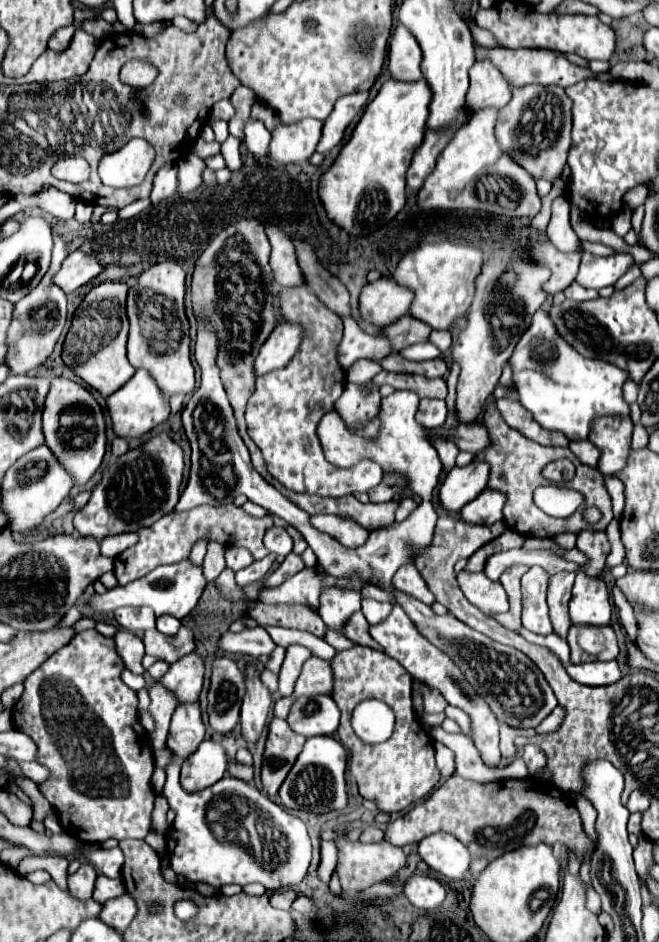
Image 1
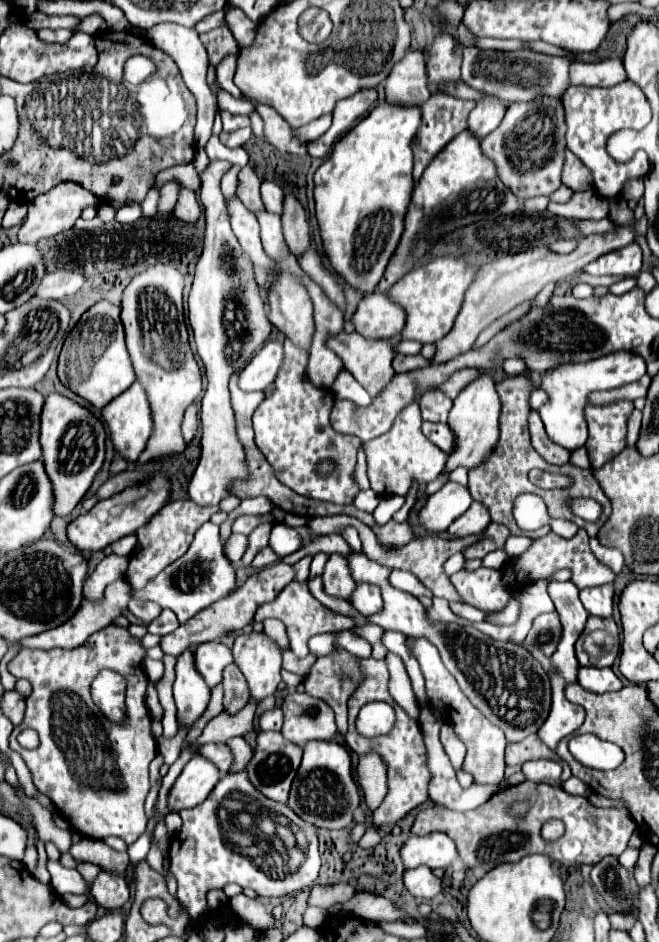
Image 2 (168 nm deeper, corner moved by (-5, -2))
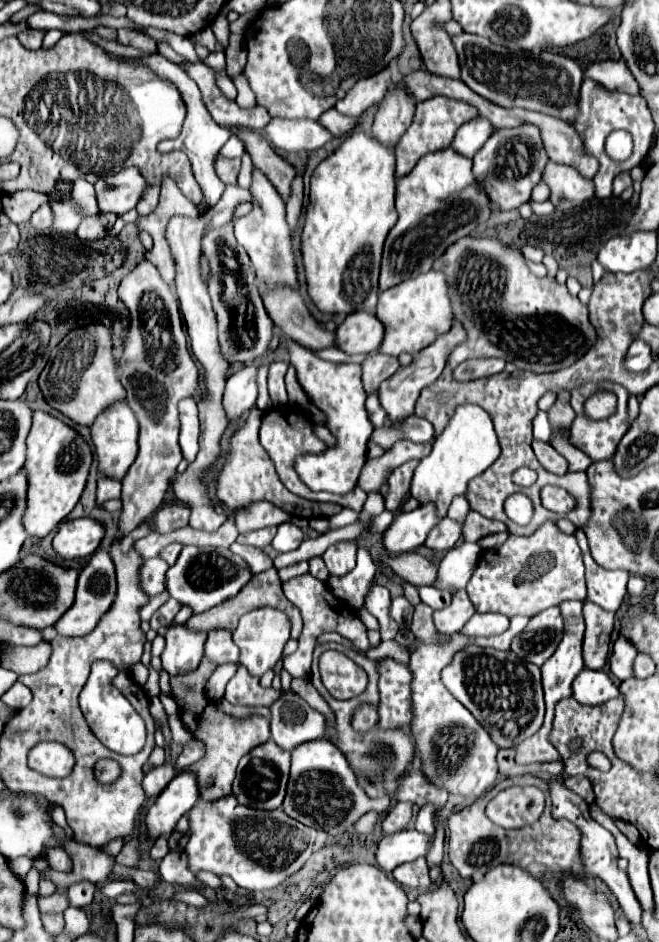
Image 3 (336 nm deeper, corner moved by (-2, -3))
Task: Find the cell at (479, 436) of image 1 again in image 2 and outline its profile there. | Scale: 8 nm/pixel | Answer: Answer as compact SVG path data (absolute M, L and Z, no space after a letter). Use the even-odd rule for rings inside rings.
M424 421L422 423L422 433L442 451L450 451L452 449L452 431L446 423L430 423Z

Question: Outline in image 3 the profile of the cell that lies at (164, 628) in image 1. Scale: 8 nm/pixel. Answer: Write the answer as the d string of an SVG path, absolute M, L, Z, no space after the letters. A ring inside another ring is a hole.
M169 598L169 600L153 614L153 618L151 618L151 628L153 628L153 630L159 630L161 626L169 626L169 624L173 622L175 614L179 612L179 608L181 608L181 604L179 604L177 600Z

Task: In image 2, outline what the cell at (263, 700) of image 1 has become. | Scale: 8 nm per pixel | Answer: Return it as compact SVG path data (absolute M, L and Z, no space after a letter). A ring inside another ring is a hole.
M264 631L238 635L234 641L234 663L244 673L250 693L256 701L276 693L282 669L282 651Z

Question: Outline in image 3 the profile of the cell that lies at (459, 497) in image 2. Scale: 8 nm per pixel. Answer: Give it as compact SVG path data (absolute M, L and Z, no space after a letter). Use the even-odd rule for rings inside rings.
M423 504L411 512L401 512L385 530L383 544L389 552L395 554L411 552L425 542L437 522L439 516L435 504Z

